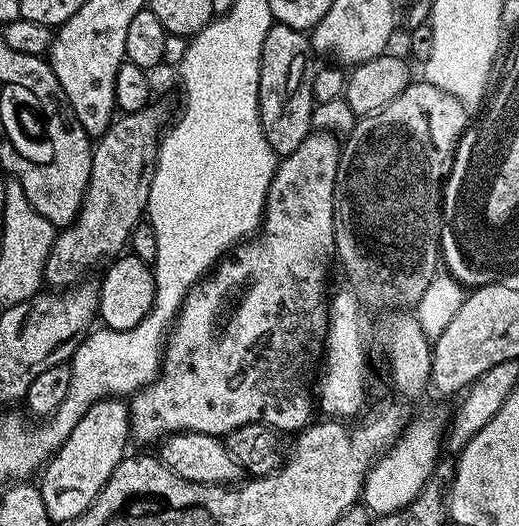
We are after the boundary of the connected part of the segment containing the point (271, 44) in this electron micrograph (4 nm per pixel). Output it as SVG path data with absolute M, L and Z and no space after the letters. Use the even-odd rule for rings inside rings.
M286 27L272 28L268 33L266 43L263 44L263 59L260 66L260 117L263 120L264 133L271 149L280 157L290 157L293 147L301 137L305 136L305 127L313 127L313 122L307 118L309 103L303 99L295 99L295 71L293 59L317 59L311 48L311 39L306 32ZM295 109L301 111L301 119L295 119Z

